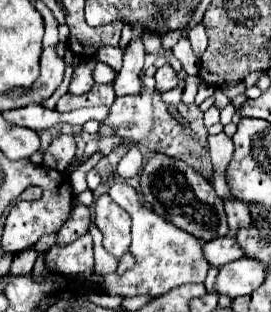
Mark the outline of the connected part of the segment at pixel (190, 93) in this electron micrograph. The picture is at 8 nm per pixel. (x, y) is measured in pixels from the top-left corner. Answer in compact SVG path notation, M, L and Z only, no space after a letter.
M181 69L177 76L180 79L184 79L187 86L185 87L185 94L183 94L183 102L187 102L187 104L191 104L197 95L199 84L202 83L202 80L198 75L189 76L185 73L183 69Z

